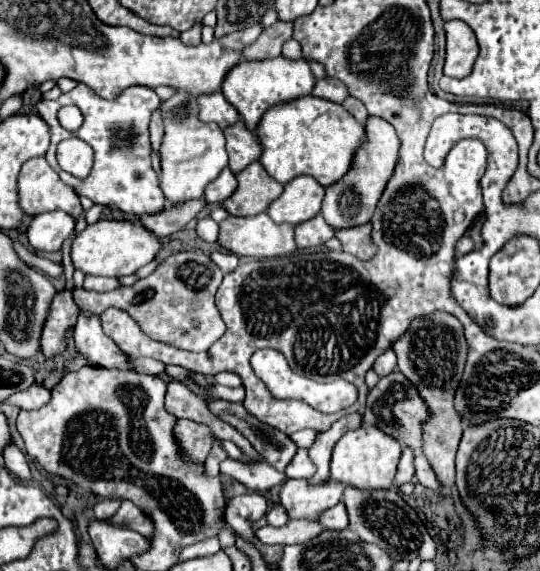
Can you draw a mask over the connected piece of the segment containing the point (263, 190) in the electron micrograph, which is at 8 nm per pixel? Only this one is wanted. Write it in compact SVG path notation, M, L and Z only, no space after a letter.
M251 163L247 169L237 173L237 181L237 191L223 203L231 215L259 215L283 193L283 185L275 181L261 163Z

